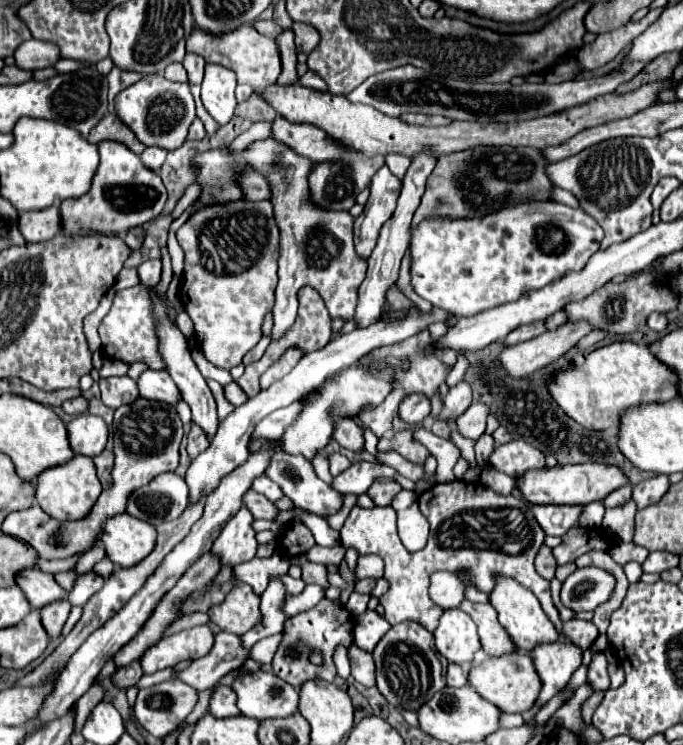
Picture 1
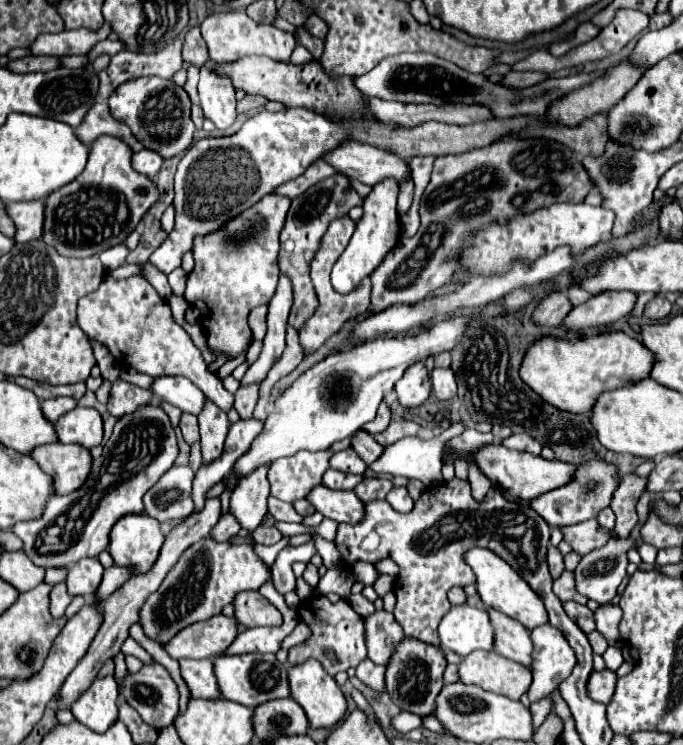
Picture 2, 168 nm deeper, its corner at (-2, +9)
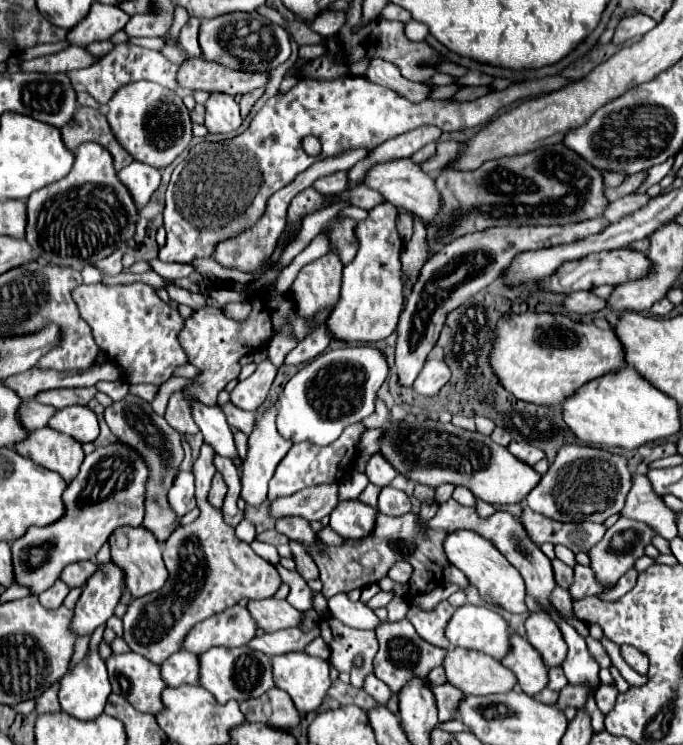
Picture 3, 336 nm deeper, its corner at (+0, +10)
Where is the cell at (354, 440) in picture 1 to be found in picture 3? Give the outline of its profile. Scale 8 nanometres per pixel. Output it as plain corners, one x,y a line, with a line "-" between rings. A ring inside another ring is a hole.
380,453
372,455
372,459
368,461
368,465
366,465
366,475
368,475
370,483
374,483
374,485
380,487
380,489
388,487
388,485
392,483
392,479
396,477
392,465
388,465
388,461
386,461

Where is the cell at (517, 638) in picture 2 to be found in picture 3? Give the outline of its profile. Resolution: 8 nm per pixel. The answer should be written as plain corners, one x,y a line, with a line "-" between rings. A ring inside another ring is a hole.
512,635
510,653
502,659
502,665
516,675
518,685
528,695
536,695
548,685
548,667
542,663
540,653
520,635

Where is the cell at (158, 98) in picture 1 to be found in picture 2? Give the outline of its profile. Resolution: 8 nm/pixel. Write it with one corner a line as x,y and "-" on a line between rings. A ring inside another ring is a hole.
148,76
124,82
110,96
112,116
132,128
132,134
144,144
144,148
156,150
164,158
172,158
184,152
194,138
194,124
190,120
190,98
182,86
176,86
172,80

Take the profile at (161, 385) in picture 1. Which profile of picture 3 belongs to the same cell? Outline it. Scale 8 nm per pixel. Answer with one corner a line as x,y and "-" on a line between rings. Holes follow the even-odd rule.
194,401
194,419
204,435
204,443
210,445
216,455
238,459
238,451
234,445
230,425
226,423
226,417
220,407
206,407

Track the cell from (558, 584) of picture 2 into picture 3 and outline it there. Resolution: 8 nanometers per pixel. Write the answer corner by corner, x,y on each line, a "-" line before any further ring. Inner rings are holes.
584,565
574,567
574,587
570,587
572,599
582,599
586,595
600,595
610,589
612,589
612,585
602,587
598,583
598,579
590,567
584,567

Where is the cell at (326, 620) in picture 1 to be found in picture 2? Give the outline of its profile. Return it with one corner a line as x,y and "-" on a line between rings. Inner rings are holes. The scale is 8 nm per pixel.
316,594
316,596
312,596
310,600
306,600
306,602
302,602
298,606
298,618
300,618
300,622
304,622
312,630
312,636
288,650
288,666
298,666
298,664
304,664
308,658
314,658
314,660
318,660
324,666
324,670
330,676
334,676
340,670
356,668
366,658
364,618
360,614
356,614
346,600
330,602
326,596
-
324,648
330,648
330,650
336,652
338,664
332,664
324,656

